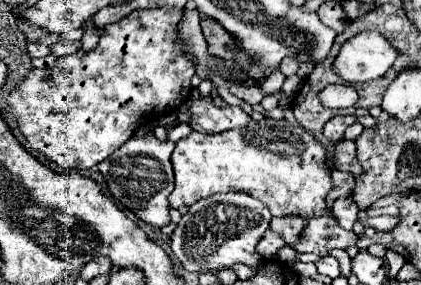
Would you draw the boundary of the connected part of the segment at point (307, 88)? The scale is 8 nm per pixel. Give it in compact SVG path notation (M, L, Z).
M332 58L320 62L320 66L314 68L314 72L302 82L302 88L296 94L296 104L292 104L296 120L308 132L322 132L324 124L338 114L336 110L324 108L318 100L318 92L328 84L346 84L340 76L334 74Z

